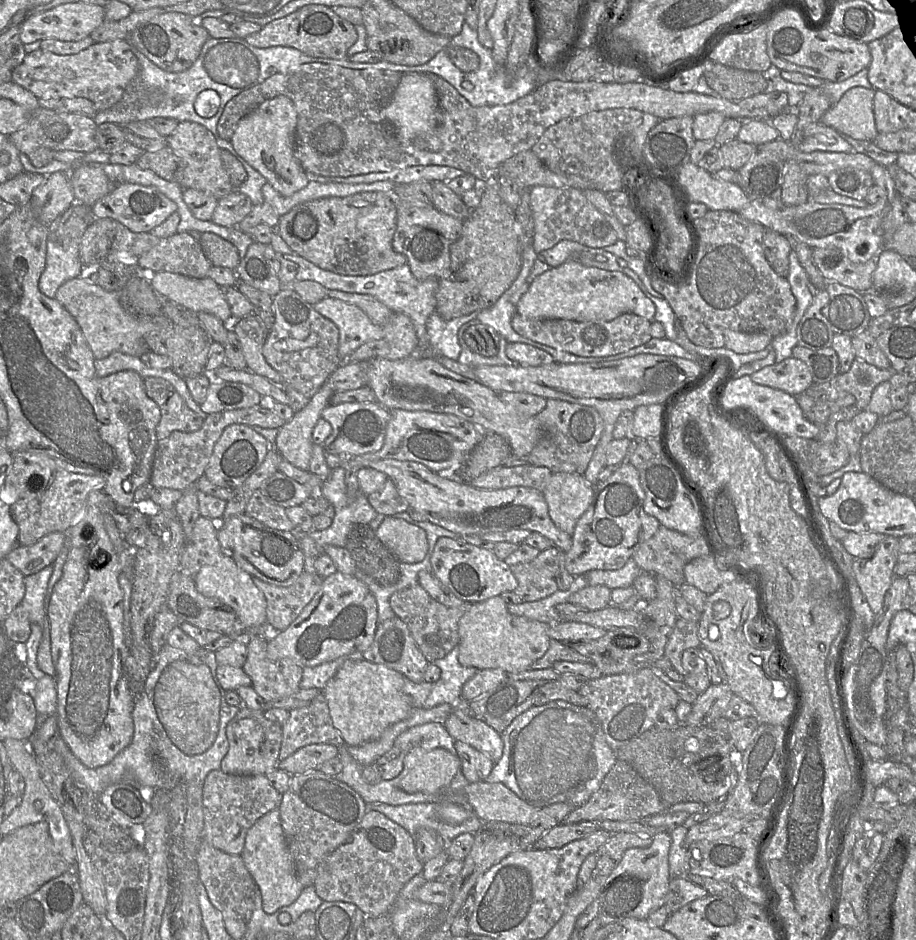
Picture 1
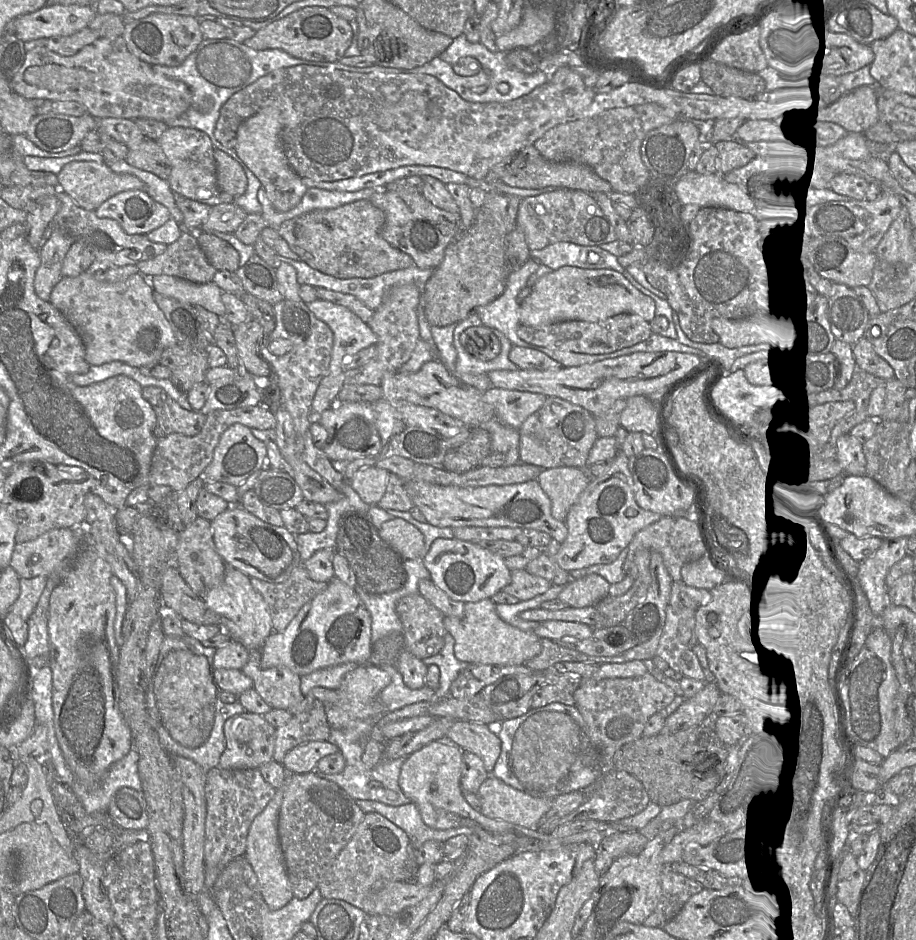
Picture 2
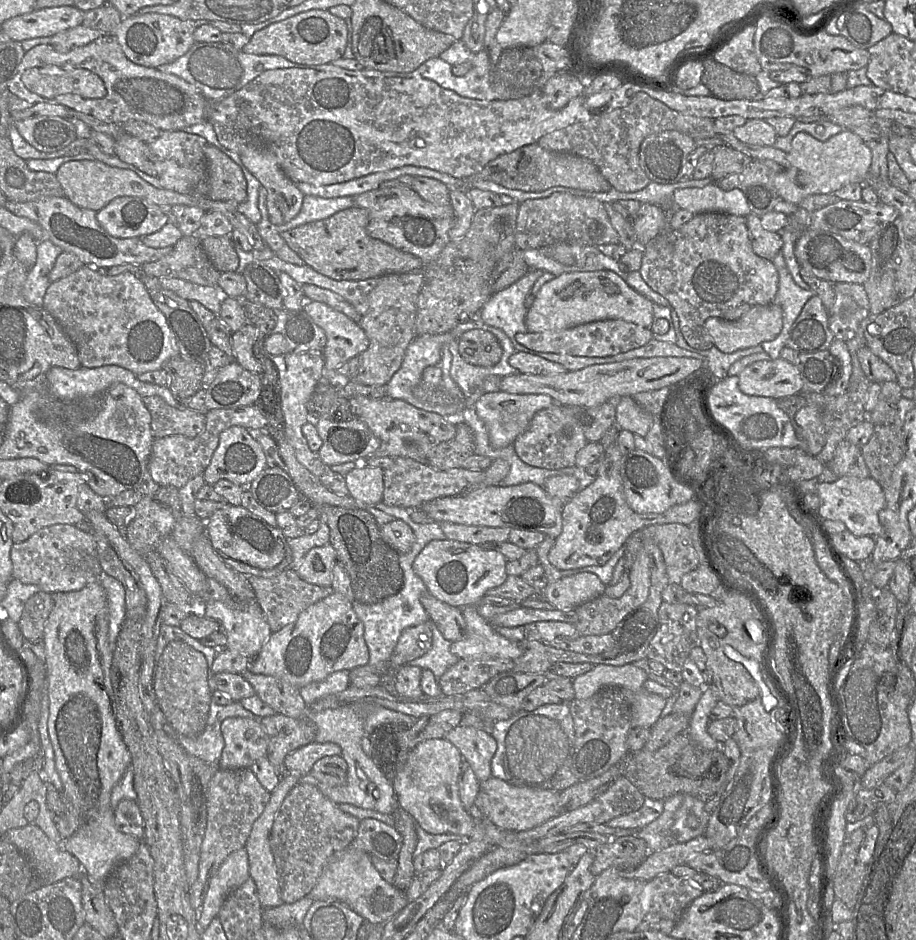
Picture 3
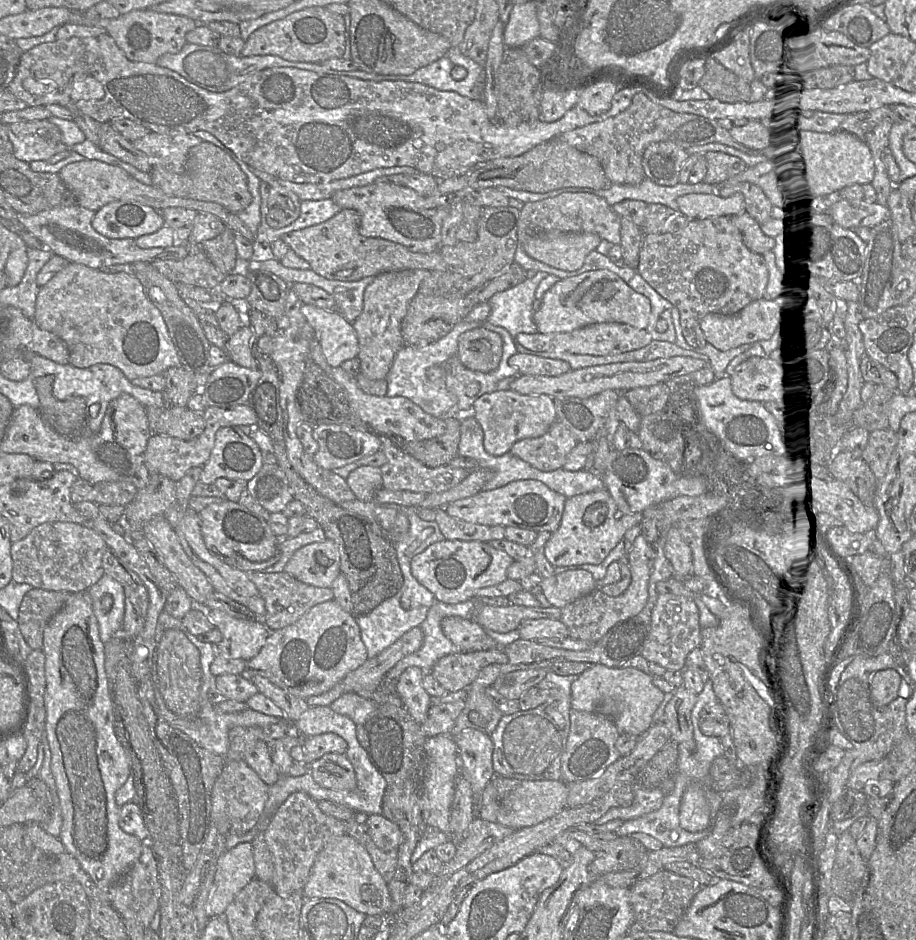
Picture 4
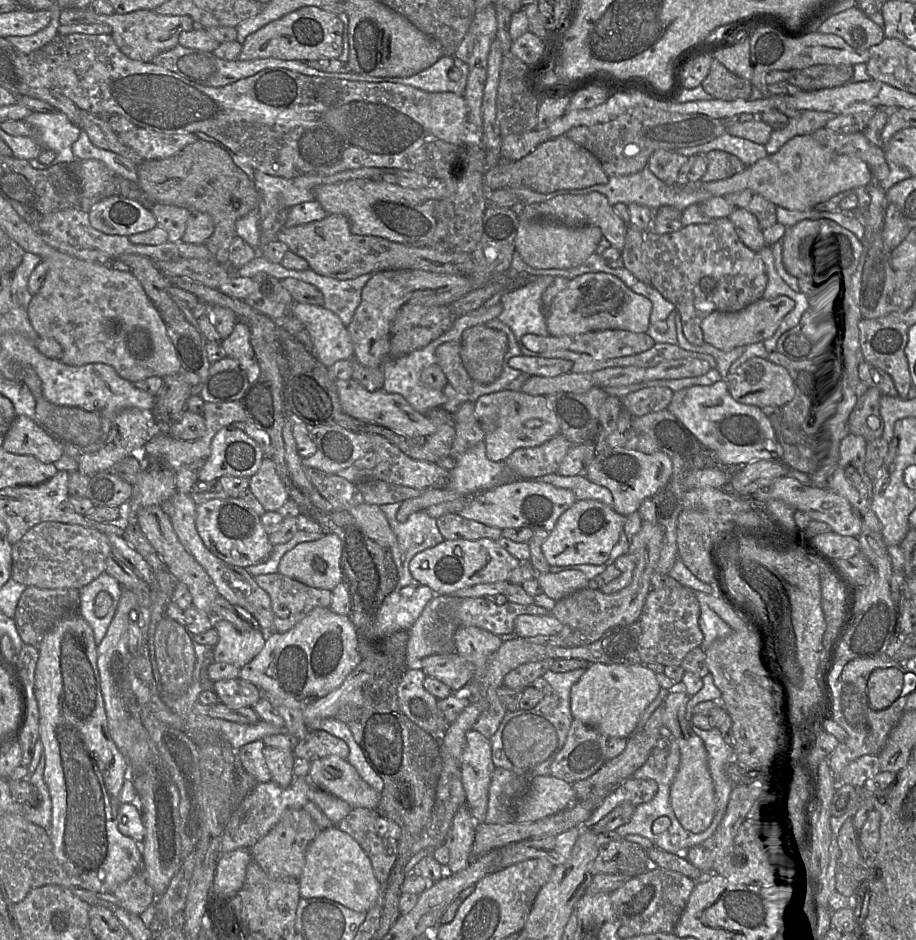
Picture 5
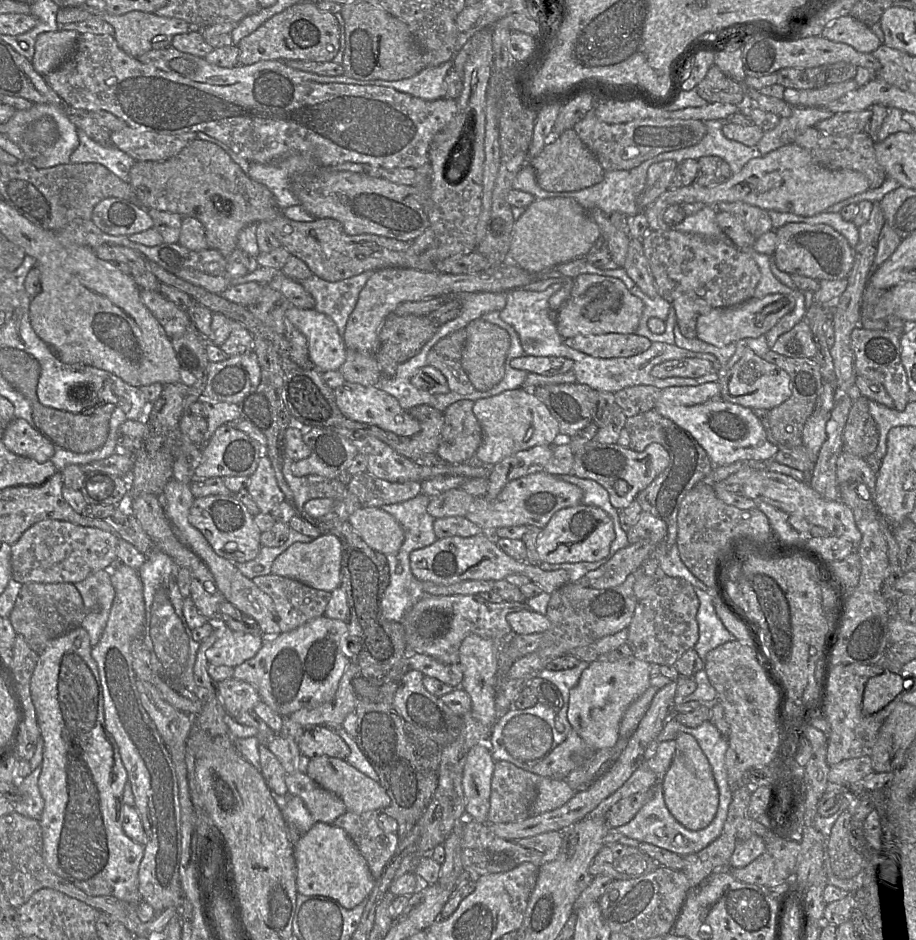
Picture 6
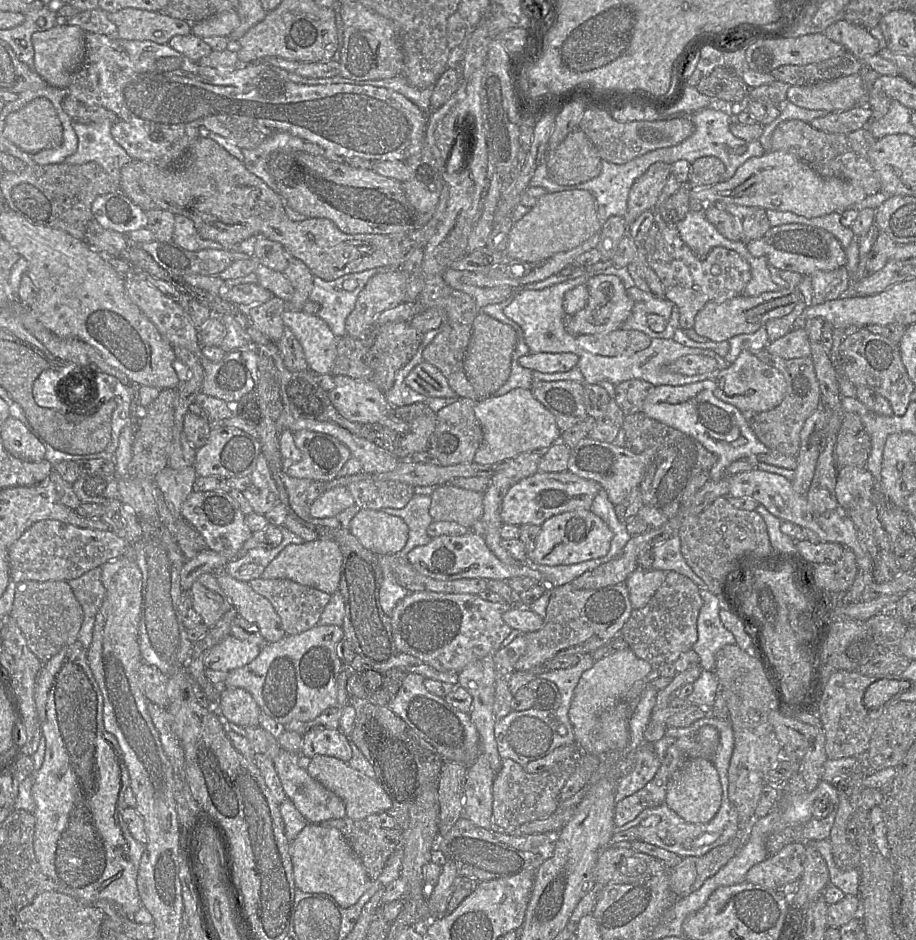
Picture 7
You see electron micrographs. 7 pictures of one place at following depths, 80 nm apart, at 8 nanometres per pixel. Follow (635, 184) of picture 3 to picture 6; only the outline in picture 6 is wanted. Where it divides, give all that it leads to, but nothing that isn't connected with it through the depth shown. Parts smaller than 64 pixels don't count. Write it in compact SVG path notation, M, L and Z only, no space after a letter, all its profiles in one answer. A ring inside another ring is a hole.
M591 109L573 130L595 155L604 171L630 170L663 152L693 146L706 135L706 124L698 119L645 118L626 123L608 124L600 121Z

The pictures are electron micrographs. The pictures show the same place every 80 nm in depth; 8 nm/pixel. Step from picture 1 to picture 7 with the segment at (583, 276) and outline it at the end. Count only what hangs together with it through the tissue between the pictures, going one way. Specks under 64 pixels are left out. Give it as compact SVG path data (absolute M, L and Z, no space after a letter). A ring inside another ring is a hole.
M594 275L586 283L589 298L586 306L566 318L566 329L574 336L581 334L599 334L619 329L629 317L633 300L628 296L623 282L616 275Z

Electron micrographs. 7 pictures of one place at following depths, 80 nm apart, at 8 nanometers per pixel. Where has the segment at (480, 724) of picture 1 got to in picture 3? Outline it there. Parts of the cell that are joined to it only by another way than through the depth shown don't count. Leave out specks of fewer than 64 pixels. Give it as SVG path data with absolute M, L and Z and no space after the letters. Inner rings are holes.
M459 725L445 738L459 749L464 762L472 768L480 783L492 776L491 761L497 743L489 732Z

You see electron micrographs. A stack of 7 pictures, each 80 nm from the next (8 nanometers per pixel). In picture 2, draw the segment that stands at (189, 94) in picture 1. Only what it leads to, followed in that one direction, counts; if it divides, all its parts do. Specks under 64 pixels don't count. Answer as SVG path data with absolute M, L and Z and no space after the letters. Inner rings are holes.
M225 38L225 39L204 39L196 48L196 50L193 53L191 53L179 66L170 67L164 65L152 65L152 69L156 73L159 73L174 80L184 82L189 87L192 93L192 103L189 109L186 112L184 112L179 118L174 119L171 122L167 122L168 126L185 127L200 130L209 136L215 148L218 148L221 151L225 152L233 159L235 159L238 163L239 160L241 161L243 167L246 169L246 171L244 172L247 176L247 189L243 195L235 197L235 199L233 199L233 202L238 206L240 206L242 209L244 209L248 214L252 213L262 214L262 206L257 196L258 190L260 189L262 184L260 180L255 176L255 174L251 172L251 170L246 166L246 164L242 161L242 159L238 156L237 152L233 148L225 147L220 141L216 139L214 131L216 123L220 116L220 109L233 94L254 83L260 77L265 76L268 73L271 73L277 69L288 68L302 64L310 65L310 63L318 63L318 62L294 58L285 51L280 49L254 50L245 45L245 43L236 42L234 40ZM208 98L212 99L213 101L212 109L206 114L199 113L201 112L202 101Z

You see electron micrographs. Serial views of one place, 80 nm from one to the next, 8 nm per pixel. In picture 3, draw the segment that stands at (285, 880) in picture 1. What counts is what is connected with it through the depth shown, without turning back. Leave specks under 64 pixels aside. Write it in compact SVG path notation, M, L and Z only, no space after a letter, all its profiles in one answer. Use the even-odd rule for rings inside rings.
M298 770L287 771L271 793L270 800L266 805L262 814L255 821L250 836L247 840L245 848L248 852L249 858L249 872L250 877L255 881L257 886L258 895L263 908L277 907L282 905L284 902L281 898L281 889L279 883L279 874L277 866L274 860L274 855L270 845L270 833L276 818L278 811L281 808L283 801L285 800L291 789L300 782L300 779L304 776L302 772Z

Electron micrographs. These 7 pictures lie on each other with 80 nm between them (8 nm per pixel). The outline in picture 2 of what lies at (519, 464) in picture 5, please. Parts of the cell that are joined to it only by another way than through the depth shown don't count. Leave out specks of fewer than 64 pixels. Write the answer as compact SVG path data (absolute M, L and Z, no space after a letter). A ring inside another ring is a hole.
M547 397L544 405L522 424L519 434L520 460L542 469L587 466L588 454L598 439L595 417L583 407L558 397Z

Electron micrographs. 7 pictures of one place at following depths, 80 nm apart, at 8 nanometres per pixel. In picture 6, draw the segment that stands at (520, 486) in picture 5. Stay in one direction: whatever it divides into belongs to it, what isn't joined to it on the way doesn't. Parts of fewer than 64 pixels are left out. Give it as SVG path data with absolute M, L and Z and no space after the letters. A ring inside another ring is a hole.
M542 471L508 482L499 495L492 501L488 501L485 497L475 498L465 517L481 527L484 534L487 535L489 535L489 532L495 533L498 528L510 526L532 525L543 529L557 511L579 505L582 497L583 491L578 486L561 480L557 475Z

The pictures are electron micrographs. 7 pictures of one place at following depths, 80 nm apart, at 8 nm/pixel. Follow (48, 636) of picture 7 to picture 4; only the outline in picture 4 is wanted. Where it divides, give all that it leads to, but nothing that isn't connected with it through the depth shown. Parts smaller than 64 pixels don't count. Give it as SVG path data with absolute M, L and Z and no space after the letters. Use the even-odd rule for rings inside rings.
M33 588L24 596L17 619L19 630L32 650L42 650L44 629L64 607L72 592Z

